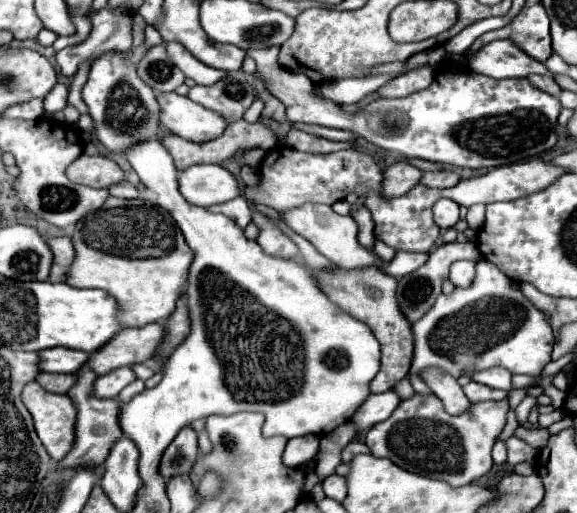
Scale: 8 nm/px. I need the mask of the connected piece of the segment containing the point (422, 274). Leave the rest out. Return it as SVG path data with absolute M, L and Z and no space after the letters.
M452 242L452 244L440 244L430 252L430 258L424 266L420 266L418 270L406 274L404 278L398 280L398 302L402 312L408 316L410 322L416 322L426 310L432 308L434 300L440 296L442 292L442 282L448 278L448 270L452 266L452 262L456 260L480 260L480 252L478 246L474 242Z

